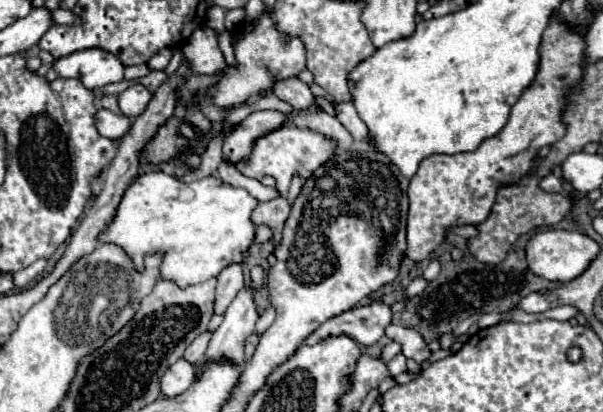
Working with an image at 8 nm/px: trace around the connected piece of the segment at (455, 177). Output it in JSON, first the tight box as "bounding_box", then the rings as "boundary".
{"bounding_box":[408,18,584,260],"boundary":[[[556,18],[550,22],[544,42],[540,48],[542,60],[540,68],[536,74],[536,80],[532,82],[530,88],[524,90],[522,98],[512,106],[508,124],[492,138],[486,138],[474,152],[462,152],[462,154],[432,154],[424,158],[418,166],[418,172],[410,178],[408,186],[408,200],[410,200],[410,210],[408,210],[408,258],[412,260],[424,260],[428,254],[432,254],[442,240],[446,238],[446,228],[450,226],[464,226],[464,224],[480,224],[486,220],[486,216],[492,210],[496,190],[504,184],[514,184],[518,182],[524,174],[530,172],[534,158],[542,146],[550,146],[556,140],[560,140],[566,132],[566,126],[562,124],[562,110],[566,108],[564,96],[572,86],[578,86],[582,78],[582,56],[584,56],[584,28],[568,28],[560,24]]]}

